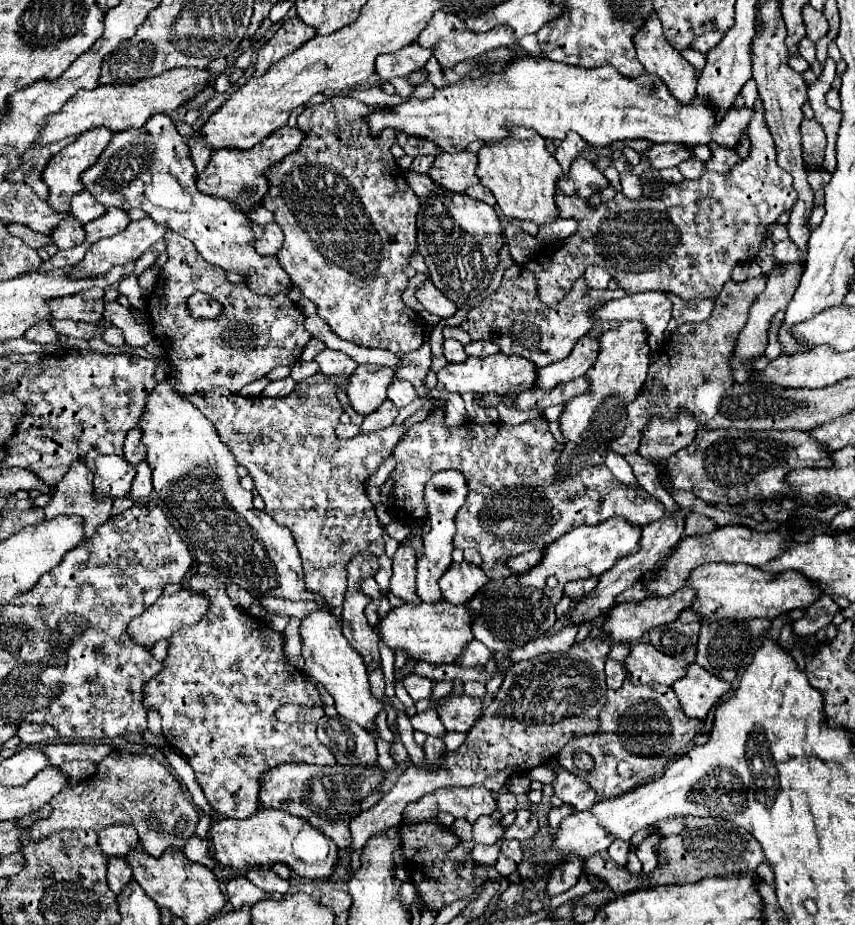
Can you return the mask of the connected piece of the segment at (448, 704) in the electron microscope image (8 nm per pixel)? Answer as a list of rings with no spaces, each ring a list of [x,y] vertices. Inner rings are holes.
[[[450,694],[438,708],[438,716],[448,732],[468,732],[480,718],[482,700],[468,694]]]

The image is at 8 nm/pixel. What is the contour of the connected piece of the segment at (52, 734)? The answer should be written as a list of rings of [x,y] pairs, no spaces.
[[[22,722],[18,728],[22,744],[48,744],[59,736],[57,730],[48,724]]]

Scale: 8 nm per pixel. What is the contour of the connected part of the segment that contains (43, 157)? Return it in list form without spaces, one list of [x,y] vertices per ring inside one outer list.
[[[60,140],[54,144],[34,144],[22,154],[22,164],[10,172],[6,172],[6,180],[28,184],[42,200],[48,198],[48,186],[42,180],[42,170],[46,168],[50,156],[58,154],[62,148],[72,144],[74,140]]]

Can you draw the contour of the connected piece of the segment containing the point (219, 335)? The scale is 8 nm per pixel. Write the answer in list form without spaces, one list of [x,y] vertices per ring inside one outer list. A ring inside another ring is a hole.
[[[166,232],[166,252],[168,262],[162,266],[162,272],[156,280],[152,294],[148,296],[148,314],[154,338],[164,348],[164,356],[170,364],[170,382],[178,394],[194,394],[206,388],[222,386],[230,392],[238,392],[242,386],[266,376],[276,366],[292,366],[300,360],[302,348],[312,338],[304,328],[304,316],[300,308],[288,296],[256,296],[248,290],[246,284],[232,284],[226,280],[226,272],[222,268],[214,268],[214,264],[206,264],[198,252],[194,252],[194,244],[176,232]],[[206,292],[212,300],[222,304],[222,316],[214,320],[198,320],[188,312],[186,300],[196,294]]]

